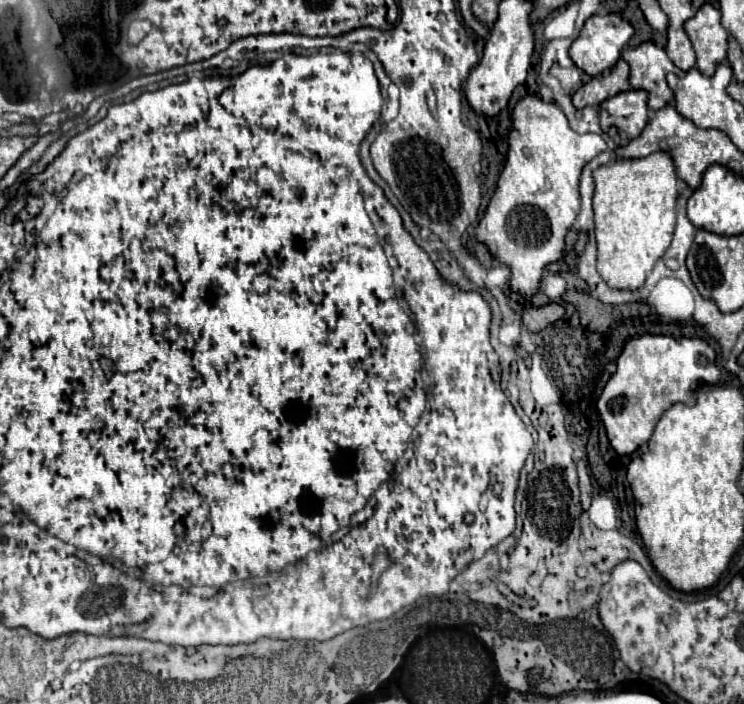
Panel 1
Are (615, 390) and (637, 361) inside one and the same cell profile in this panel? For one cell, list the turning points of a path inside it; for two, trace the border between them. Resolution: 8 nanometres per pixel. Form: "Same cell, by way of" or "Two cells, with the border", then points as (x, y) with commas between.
Same cell, by way of (624, 376)

